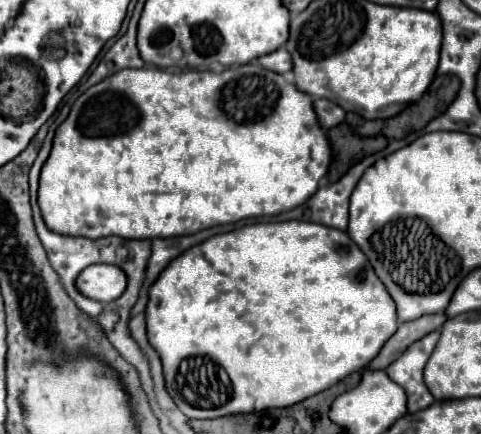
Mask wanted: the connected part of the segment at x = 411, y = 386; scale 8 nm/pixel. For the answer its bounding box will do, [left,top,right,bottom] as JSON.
[387,331,439,413]

